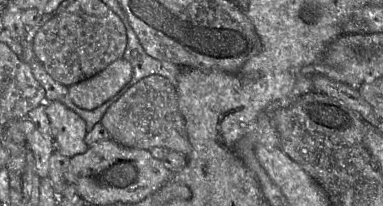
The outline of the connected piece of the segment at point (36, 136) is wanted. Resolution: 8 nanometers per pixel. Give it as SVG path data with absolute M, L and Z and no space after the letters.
M25 117L20 121L35 158L36 173L40 178L45 178L49 175L50 158L55 151L54 140L51 136L42 134L29 118Z

